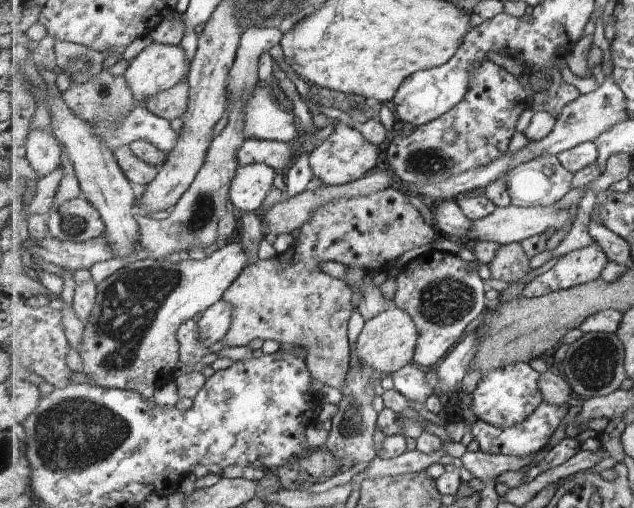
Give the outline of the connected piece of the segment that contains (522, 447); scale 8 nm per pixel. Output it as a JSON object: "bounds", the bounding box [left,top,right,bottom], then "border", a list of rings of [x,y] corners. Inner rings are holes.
{"bounds":[471,401,569,458],"border":[[[545,401],[525,422],[508,428],[495,427],[479,419],[471,426],[471,434],[473,440],[479,444],[480,450],[485,453],[525,458],[525,456],[537,454],[539,450],[543,450],[545,446],[549,446],[549,440],[553,438],[555,430],[557,432],[559,424],[565,420],[566,409],[569,407],[553,406],[553,404]]]}

